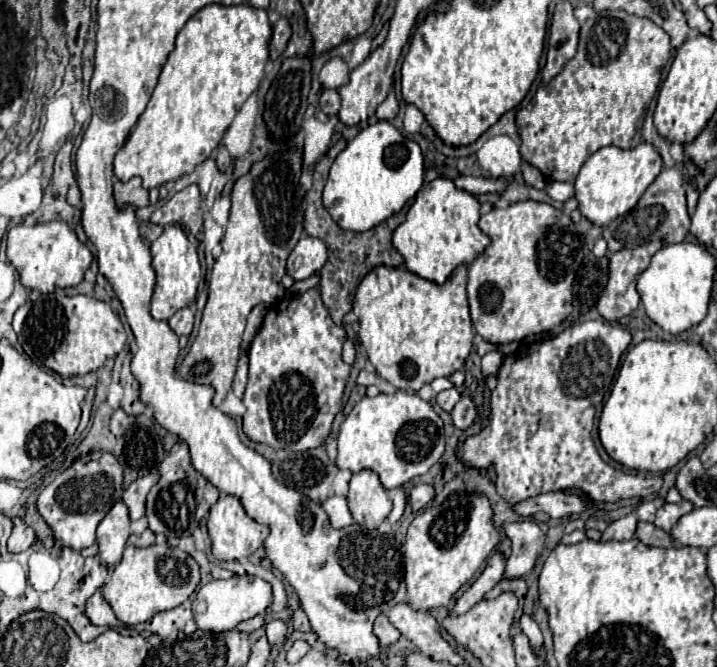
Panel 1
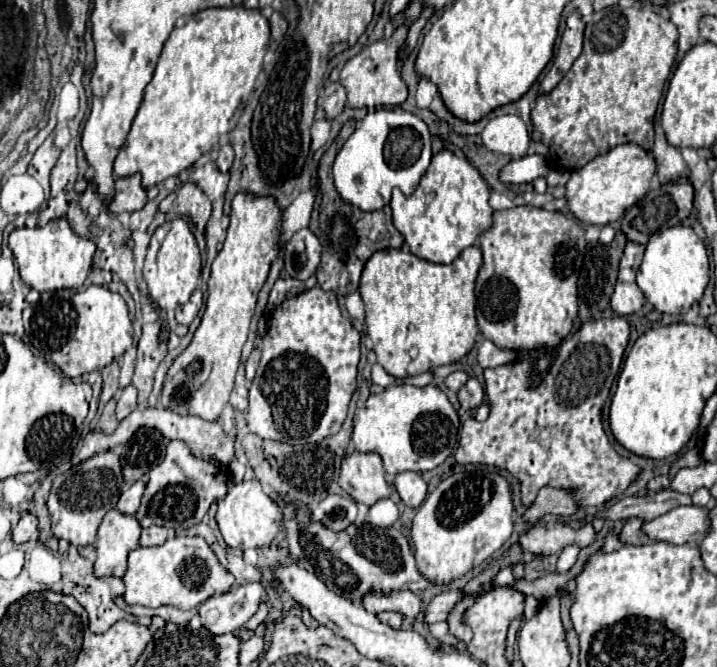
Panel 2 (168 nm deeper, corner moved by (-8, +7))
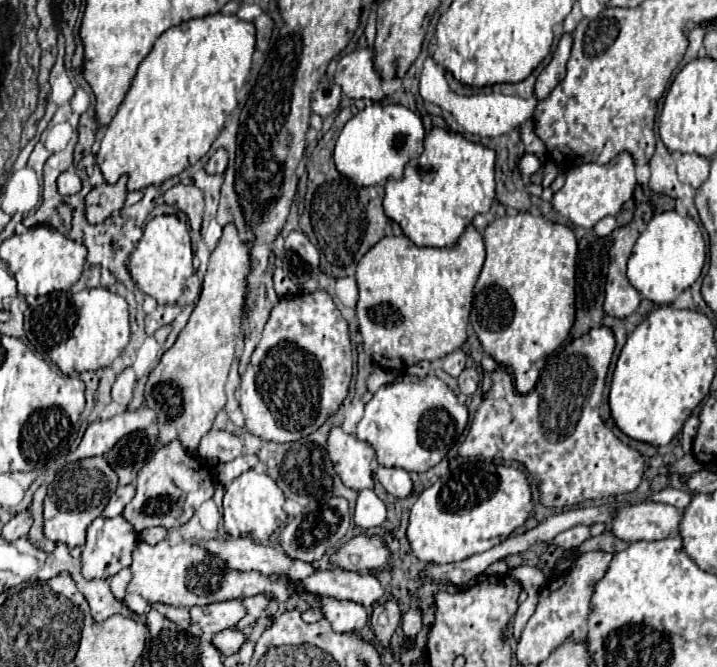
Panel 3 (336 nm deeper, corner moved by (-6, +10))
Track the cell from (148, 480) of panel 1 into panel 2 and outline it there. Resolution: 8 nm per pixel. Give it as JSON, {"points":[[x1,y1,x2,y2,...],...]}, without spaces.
{"points":[[136,481,128,489,124,489,122,495,120,495,120,499,118,499,116,509,120,513,124,513,124,515,134,515,138,511,138,507,140,507,140,499,144,495,144,487,146,487,144,481]]}

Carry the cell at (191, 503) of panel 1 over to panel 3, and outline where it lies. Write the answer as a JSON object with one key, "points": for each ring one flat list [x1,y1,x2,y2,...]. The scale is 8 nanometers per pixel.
{"points":[[172,440,170,444,162,446,154,454,154,458,146,462,138,472,136,496,124,508,122,516,134,526,136,532,142,532,144,528,152,526,164,526,168,530,180,528,192,518,192,514,200,508,202,502,212,498,212,494,214,494,214,466,206,464,198,456,188,454,178,440]]}

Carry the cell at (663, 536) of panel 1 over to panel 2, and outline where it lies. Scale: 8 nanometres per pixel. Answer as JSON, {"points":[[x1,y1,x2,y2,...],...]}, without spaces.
{"points":[[628,519,622,527,622,531,618,533,618,539,626,545,648,545,652,543,644,533,642,533,642,521,640,519]]}

